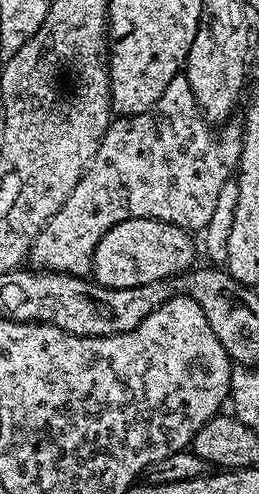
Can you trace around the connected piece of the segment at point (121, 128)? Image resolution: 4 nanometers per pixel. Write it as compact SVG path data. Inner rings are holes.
M186 74L175 75L165 88L165 93L161 93L159 100L145 113L112 118L81 181L77 181L65 205L61 205L61 209L53 213L46 229L33 241L29 249L30 262L32 260L36 263L36 268L45 271L83 277L90 272L91 259L101 237L105 237L105 233L109 233L109 229L113 229L113 225L121 221L160 219L188 229L207 227L209 221L213 221L213 213L217 210L217 196L221 194L221 185L225 185L236 174L239 166L243 132L238 126L231 126L224 126L223 136L214 139L211 136L212 128L199 112Z

